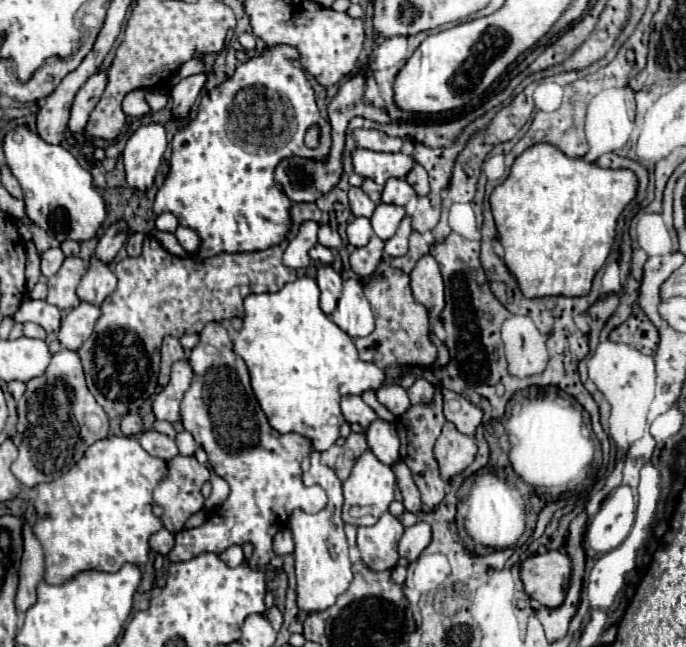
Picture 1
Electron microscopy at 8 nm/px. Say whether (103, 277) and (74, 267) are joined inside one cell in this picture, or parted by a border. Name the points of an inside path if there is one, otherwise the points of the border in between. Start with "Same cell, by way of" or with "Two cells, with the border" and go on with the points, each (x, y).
Two cells, with the border (81, 301), (77, 294), (77, 288), (80, 284), (80, 281), (82, 280), (82, 277), (84, 276), (84, 273), (86, 273), (87, 264)

